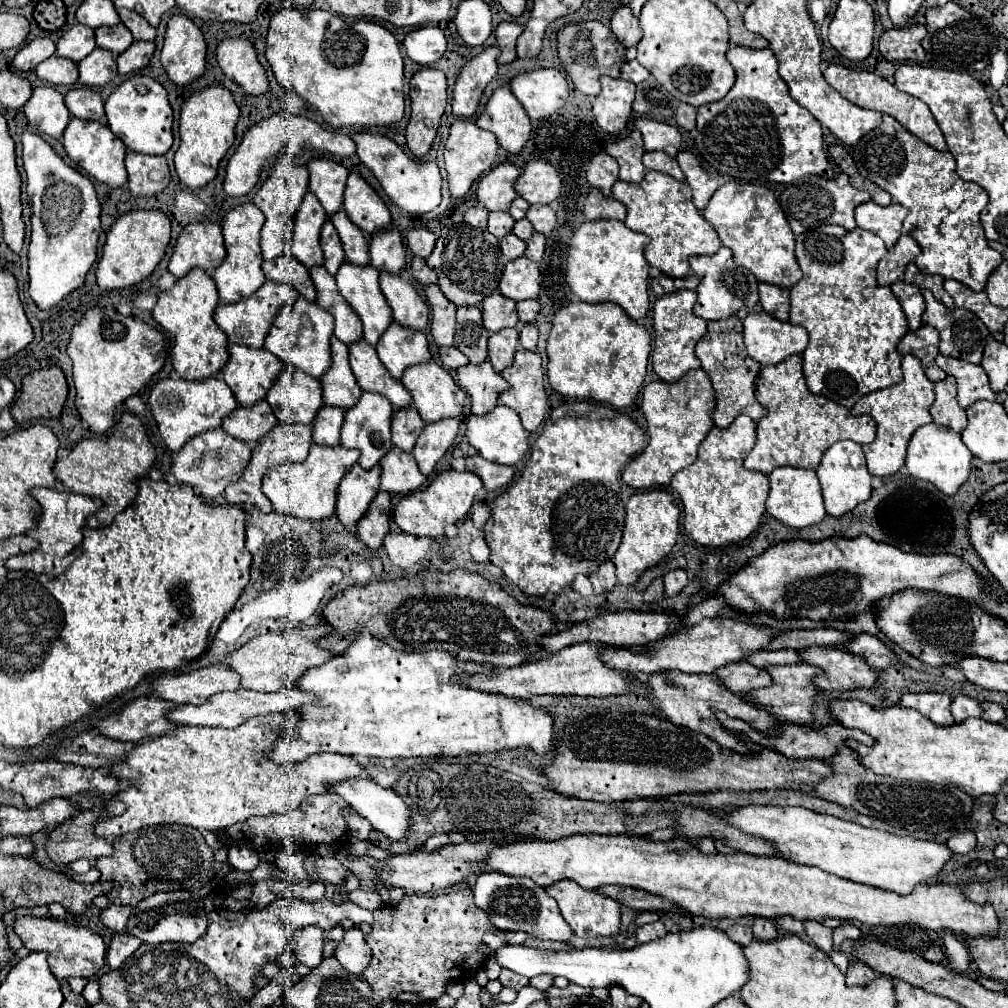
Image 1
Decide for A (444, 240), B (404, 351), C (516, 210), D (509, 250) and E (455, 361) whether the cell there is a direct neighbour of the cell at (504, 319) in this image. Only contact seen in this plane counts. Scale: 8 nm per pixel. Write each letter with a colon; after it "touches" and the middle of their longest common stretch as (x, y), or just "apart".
A: touches (487, 296)
B: apart
C: apart
D: apart
E: apart

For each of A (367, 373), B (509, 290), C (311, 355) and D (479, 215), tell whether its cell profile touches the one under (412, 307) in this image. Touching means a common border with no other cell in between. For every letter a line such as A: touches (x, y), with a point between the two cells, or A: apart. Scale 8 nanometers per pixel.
A: apart
B: apart
C: apart
D: apart

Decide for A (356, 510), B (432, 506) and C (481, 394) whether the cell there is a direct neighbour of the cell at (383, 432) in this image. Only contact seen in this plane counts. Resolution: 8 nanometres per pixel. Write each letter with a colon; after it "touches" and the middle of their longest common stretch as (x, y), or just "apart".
A: touches (366, 468)
B: apart
C: apart

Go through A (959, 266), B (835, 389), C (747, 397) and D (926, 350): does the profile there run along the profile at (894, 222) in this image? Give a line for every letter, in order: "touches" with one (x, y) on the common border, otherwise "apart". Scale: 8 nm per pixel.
A: touches (906, 216)
B: touches (875, 234)
C: apart
D: apart

